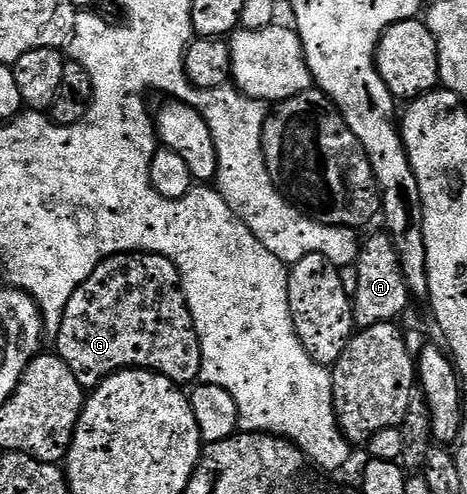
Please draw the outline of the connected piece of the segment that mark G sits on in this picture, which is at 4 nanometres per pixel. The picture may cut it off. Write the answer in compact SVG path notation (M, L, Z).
M126 254L126 255L110 255L108 259L103 259L97 265L97 269L93 269L93 273L85 282L77 289L77 293L73 293L73 297L69 297L69 305L63 314L63 320L59 326L59 334L54 336L53 343L56 343L57 353L65 361L65 365L69 365L69 369L73 369L73 373L77 377L77 381L84 389L94 389L103 382L104 379L114 375L116 371L126 371L128 369L138 369L140 371L155 371L159 375L169 377L173 382L186 385L186 383L194 384L199 379L199 370L201 369L201 345L197 337L197 329L193 325L193 317L189 313L189 305L187 298L183 296L183 289L179 282L179 270L175 268L175 263L169 261L165 257L150 254Z

